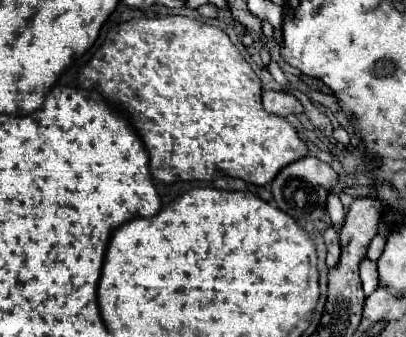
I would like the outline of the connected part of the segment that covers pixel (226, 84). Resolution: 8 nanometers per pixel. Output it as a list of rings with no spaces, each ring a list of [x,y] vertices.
[[[164,16],[164,18],[134,18],[130,22],[115,24],[107,21],[102,28],[106,26],[107,33],[100,46],[100,52],[96,50],[96,54],[92,56],[92,60],[80,70],[78,78],[84,82],[90,82],[92,86],[98,86],[98,90],[104,94],[106,100],[112,100],[112,104],[116,104],[120,110],[124,110],[132,122],[132,126],[136,128],[140,140],[144,142],[144,148],[148,152],[150,158],[150,174],[162,182],[176,182],[176,180],[216,180],[220,176],[232,176],[232,178],[240,178],[244,182],[256,184],[256,186],[268,186],[272,178],[276,178],[276,174],[286,168],[288,164],[304,158],[310,154],[308,146],[302,142],[302,138],[298,136],[296,128],[286,120],[280,118],[276,114],[270,114],[264,110],[262,102],[260,102],[260,94],[262,94],[262,84],[260,78],[256,76],[256,72],[250,68],[250,64],[242,58],[240,50],[232,44],[232,40],[228,38],[228,34],[224,30],[220,30],[218,26],[188,18],[188,16]]]

